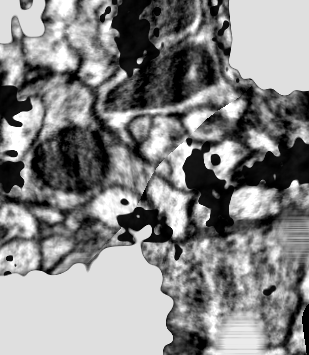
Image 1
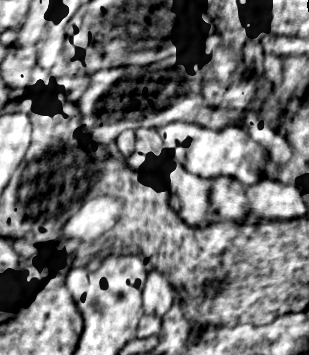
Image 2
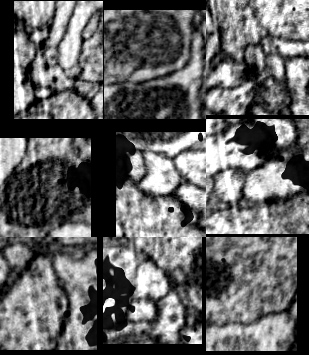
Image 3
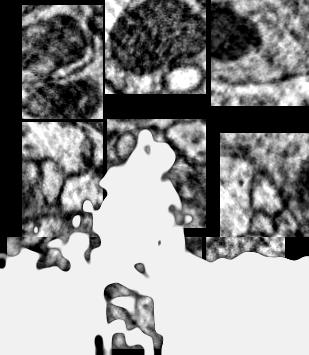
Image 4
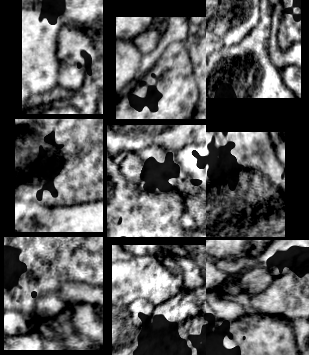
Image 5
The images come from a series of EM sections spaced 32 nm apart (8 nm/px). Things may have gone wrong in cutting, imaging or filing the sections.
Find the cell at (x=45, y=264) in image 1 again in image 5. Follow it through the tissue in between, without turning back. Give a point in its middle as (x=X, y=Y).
(x=148, y=41)

